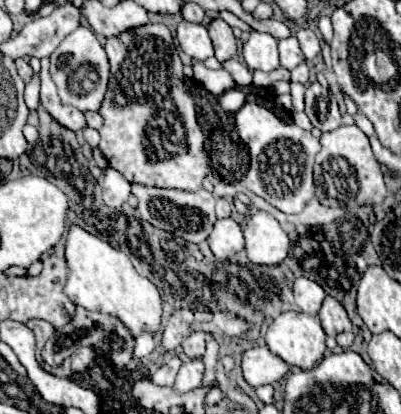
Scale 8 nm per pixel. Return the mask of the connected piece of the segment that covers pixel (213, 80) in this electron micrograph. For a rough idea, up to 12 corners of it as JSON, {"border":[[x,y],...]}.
{"border":[[201,61],[193,65],[193,77],[211,95],[219,97],[237,87],[223,67],[207,69]]}

